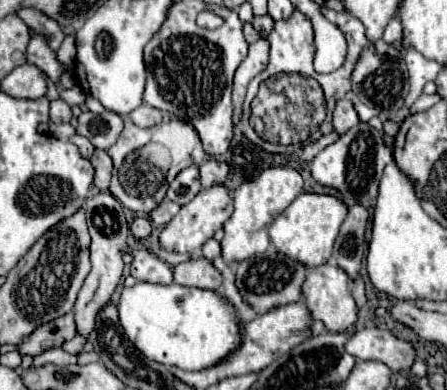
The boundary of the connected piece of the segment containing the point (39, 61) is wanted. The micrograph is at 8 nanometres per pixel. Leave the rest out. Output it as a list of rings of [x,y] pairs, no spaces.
[[[38,33],[32,35],[30,45],[28,45],[28,63],[38,65],[54,85],[60,83],[60,75],[66,71],[66,67],[58,61],[56,51],[50,49],[46,37],[40,37]]]

